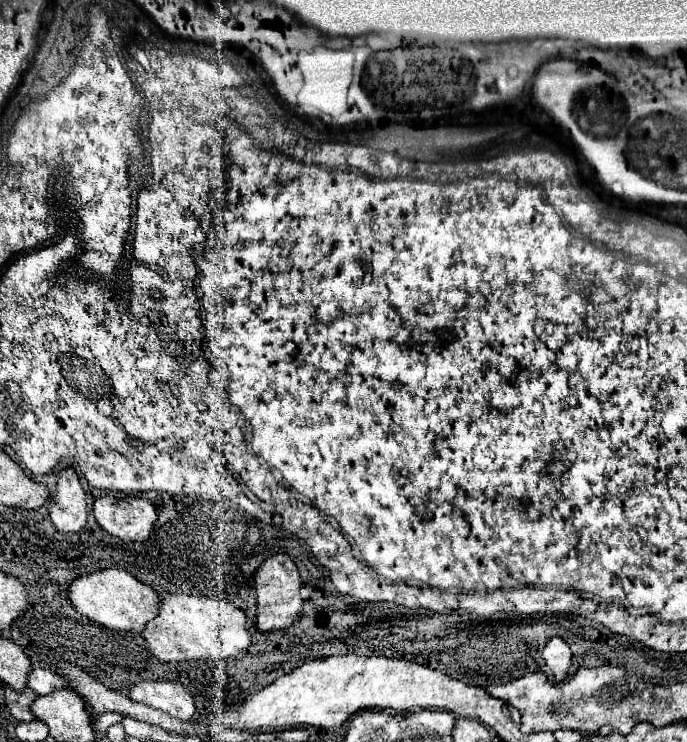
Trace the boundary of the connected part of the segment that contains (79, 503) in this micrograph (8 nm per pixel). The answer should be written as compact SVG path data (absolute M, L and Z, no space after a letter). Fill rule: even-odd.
M63 468L57 476L55 494L49 504L49 518L55 528L64 533L77 533L86 524L86 493L73 468Z

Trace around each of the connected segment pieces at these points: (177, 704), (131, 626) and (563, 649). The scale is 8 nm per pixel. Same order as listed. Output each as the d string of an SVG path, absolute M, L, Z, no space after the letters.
M155 680L155 682L137 682L129 690L133 702L143 702L151 708L167 712L177 720L189 720L195 714L195 702L191 694L177 682Z
M109 568L77 578L69 588L69 598L73 606L89 620L109 630L125 630L125 632L143 632L145 624L157 615L160 601L157 592L151 586L141 584L127 570L121 568Z
M557 636L551 638L543 648L543 658L545 658L547 666L553 672L553 678L557 682L563 682L567 678L567 672L569 672L569 666L571 666L571 658L573 658L569 644L565 640L557 638Z

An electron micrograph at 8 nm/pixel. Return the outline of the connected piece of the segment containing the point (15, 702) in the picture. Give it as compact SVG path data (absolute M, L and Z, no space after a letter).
M5 686L5 704L15 720L19 722L31 722L35 716L31 712L31 702L37 698L37 694L31 688L25 688L25 692L17 692L11 686Z

